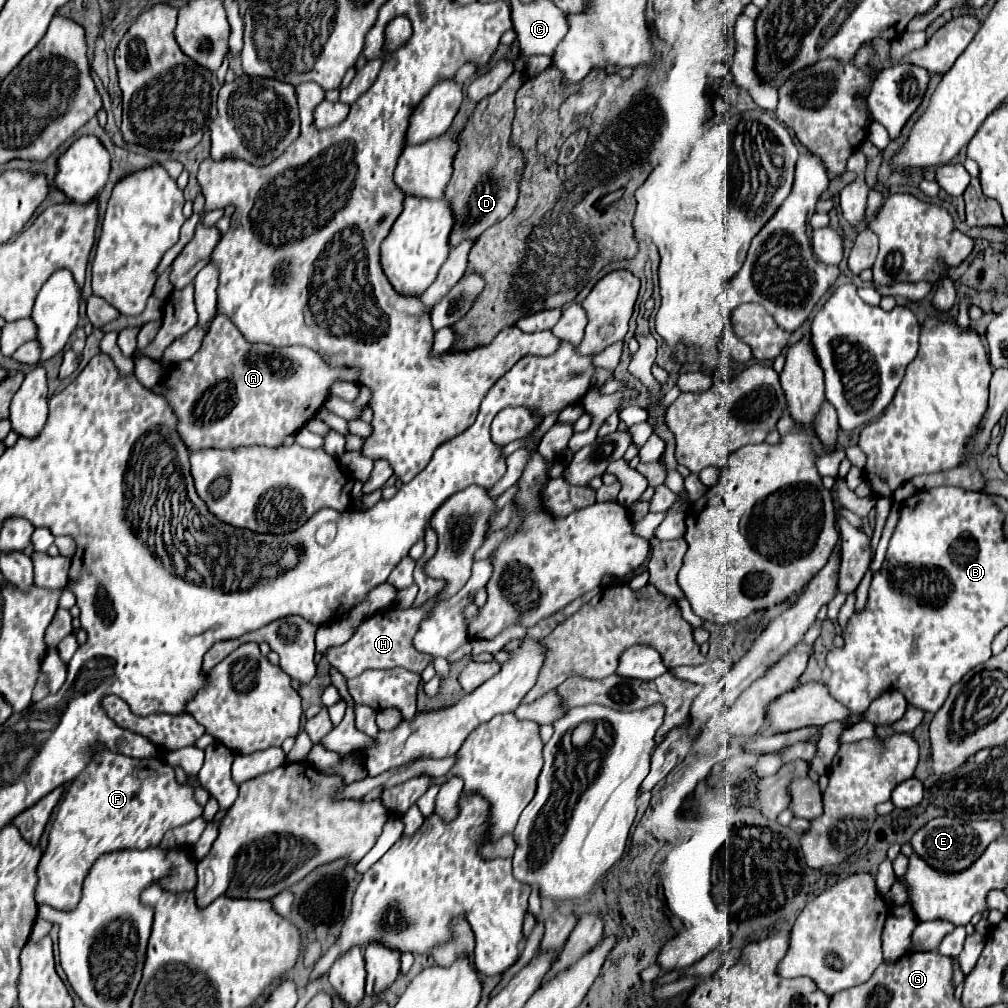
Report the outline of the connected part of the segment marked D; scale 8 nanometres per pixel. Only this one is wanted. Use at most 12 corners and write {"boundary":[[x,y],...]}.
{"boundary":[[512,74],[458,138],[446,200],[450,248],[476,240],[518,200]]}

